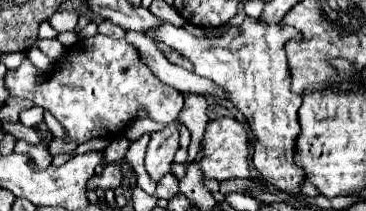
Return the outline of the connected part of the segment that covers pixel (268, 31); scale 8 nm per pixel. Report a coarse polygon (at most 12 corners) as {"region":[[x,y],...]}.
{"region":[[247,16],[221,38],[155,36],[223,86],[253,132],[253,164],[297,194],[297,110],[285,44]]}

